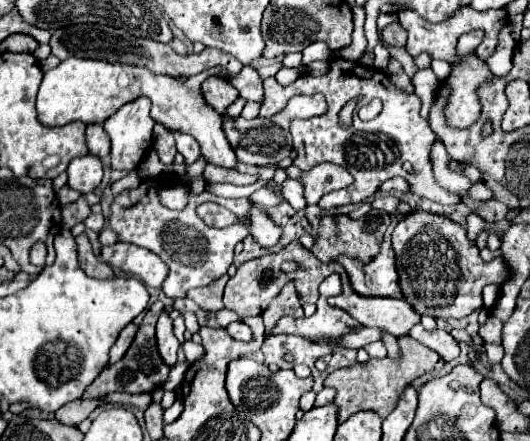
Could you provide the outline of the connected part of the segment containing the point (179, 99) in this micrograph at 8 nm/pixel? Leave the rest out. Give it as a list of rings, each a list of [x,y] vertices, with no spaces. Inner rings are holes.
[[[66,58],[62,60],[56,68],[44,72],[44,78],[42,78],[42,84],[40,84],[40,90],[38,90],[38,100],[36,100],[36,108],[38,108],[38,118],[44,126],[64,126],[68,122],[74,122],[74,120],[80,120],[84,124],[100,124],[104,122],[106,118],[110,118],[120,106],[124,106],[126,102],[132,102],[134,98],[138,98],[140,94],[142,96],[148,96],[152,100],[152,118],[162,124],[168,132],[184,132],[184,134],[190,134],[198,140],[200,144],[200,152],[204,156],[204,160],[208,164],[214,164],[214,166],[220,166],[220,168],[236,168],[236,154],[234,150],[230,148],[224,132],[222,132],[222,118],[216,116],[214,108],[210,108],[204,100],[204,96],[200,94],[200,84],[212,76],[212,74],[219,74],[224,71],[221,66],[216,66],[198,74],[198,76],[190,76],[190,78],[184,78],[184,82],[180,82],[178,78],[172,78],[172,76],[164,76],[164,74],[154,74],[150,72],[148,68],[144,66],[132,66],[132,64],[112,64],[112,62],[106,62],[106,60],[84,60],[84,58]]]

